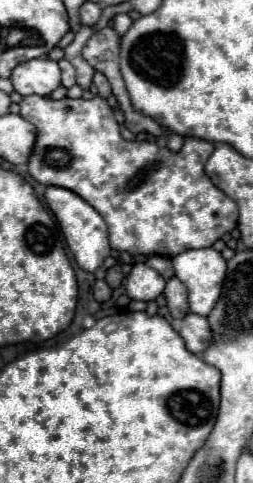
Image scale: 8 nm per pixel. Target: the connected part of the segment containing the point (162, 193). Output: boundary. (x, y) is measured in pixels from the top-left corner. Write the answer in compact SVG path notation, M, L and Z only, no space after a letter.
M25 96L19 106L21 116L37 128L37 140L29 156L31 178L45 186L69 188L89 202L107 222L109 244L113 250L173 258L189 248L209 248L223 234L237 226L237 204L225 196L225 192L221 192L205 174L205 160L209 160L213 154L215 144L197 138L185 138L181 152L173 154L169 148L159 148L155 142L127 142L119 132L119 124L113 118L111 106L101 96L91 100Z

